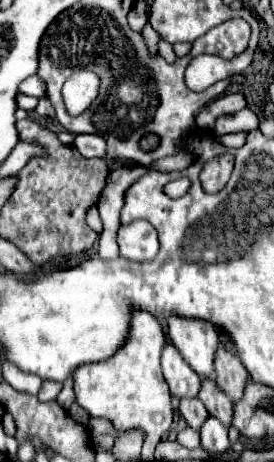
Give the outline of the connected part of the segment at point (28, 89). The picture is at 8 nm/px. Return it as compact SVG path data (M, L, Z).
M29 76L25 82L21 82L19 85L19 92L28 96L41 98L46 93L45 84L41 82L39 76Z

